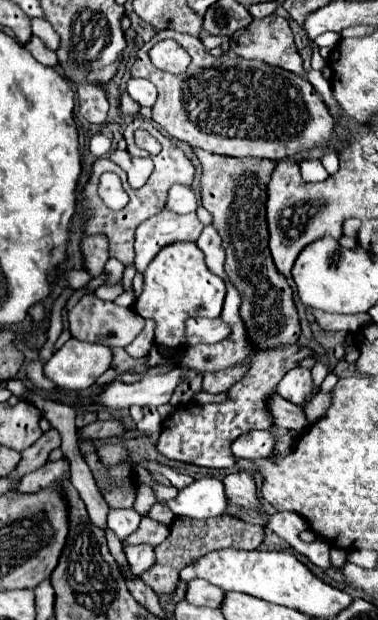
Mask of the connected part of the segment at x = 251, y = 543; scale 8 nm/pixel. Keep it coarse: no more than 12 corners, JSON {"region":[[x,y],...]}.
{"region":[[231,515],[177,517],[141,575],[157,595],[217,549],[257,549],[265,529]]}

